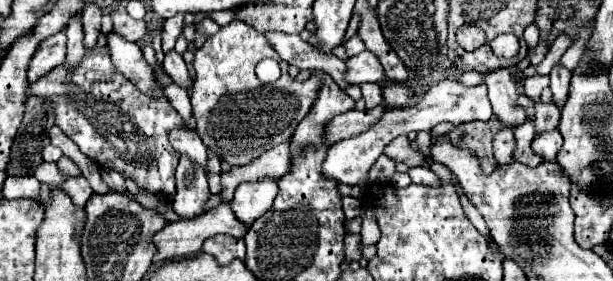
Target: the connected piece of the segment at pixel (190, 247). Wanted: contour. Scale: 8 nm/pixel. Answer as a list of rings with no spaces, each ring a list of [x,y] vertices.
[[[221,202],[217,208],[203,212],[199,218],[169,222],[163,230],[159,230],[159,232],[153,236],[153,244],[157,246],[155,262],[193,256],[193,254],[197,254],[197,252],[201,250],[201,246],[203,246],[203,242],[205,242],[207,238],[213,238],[213,236],[217,236],[217,234],[227,234],[227,236],[233,236],[233,238],[243,238],[243,236],[245,236],[245,230],[249,230],[249,228],[245,228],[245,224],[235,218],[235,214],[233,214],[229,202]]]

